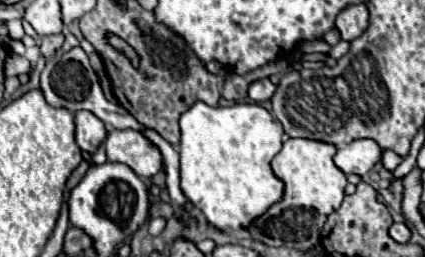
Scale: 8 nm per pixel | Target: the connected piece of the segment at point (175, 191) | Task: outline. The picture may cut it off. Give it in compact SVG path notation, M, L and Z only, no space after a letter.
M143 129L141 133L147 135L147 139L151 139L151 143L155 143L155 147L161 151L163 161L165 161L165 173L167 173L167 191L179 207L185 207L187 197L183 195L183 191L179 187L179 155L177 155L177 151L157 131Z

